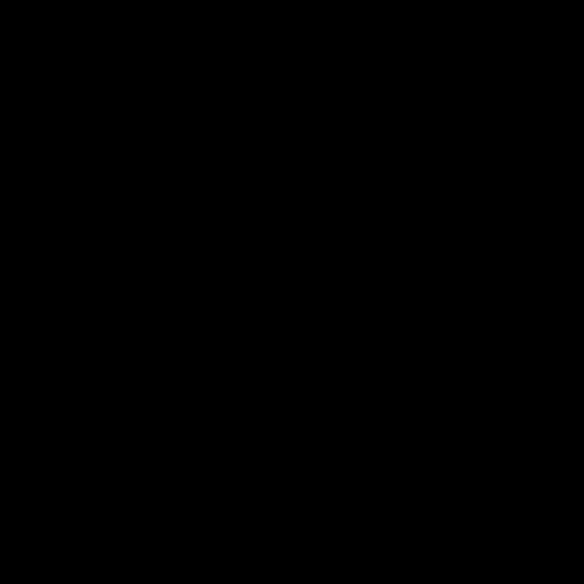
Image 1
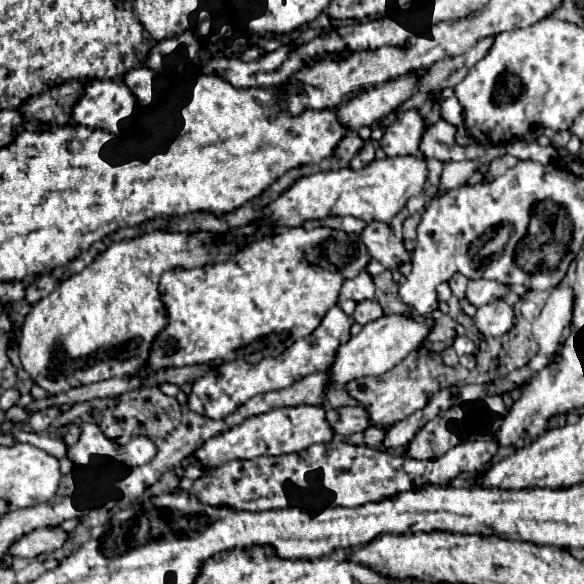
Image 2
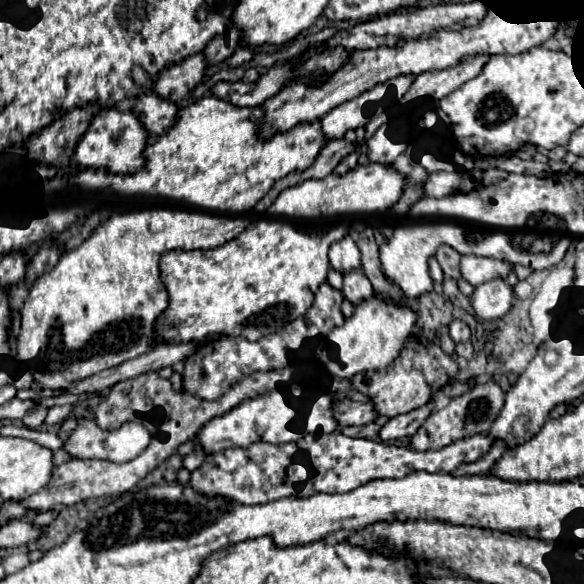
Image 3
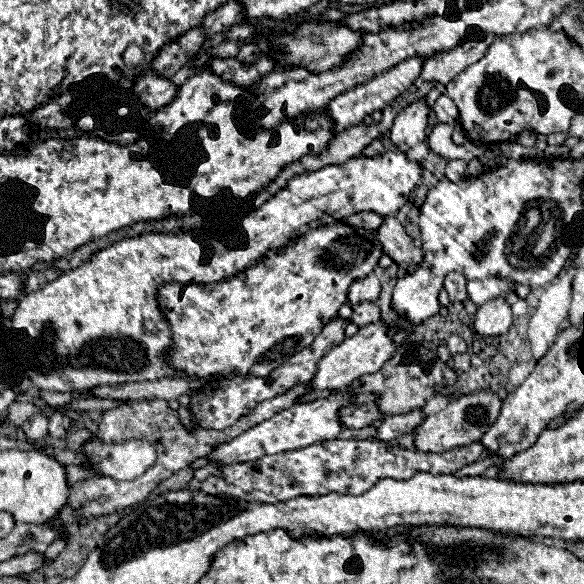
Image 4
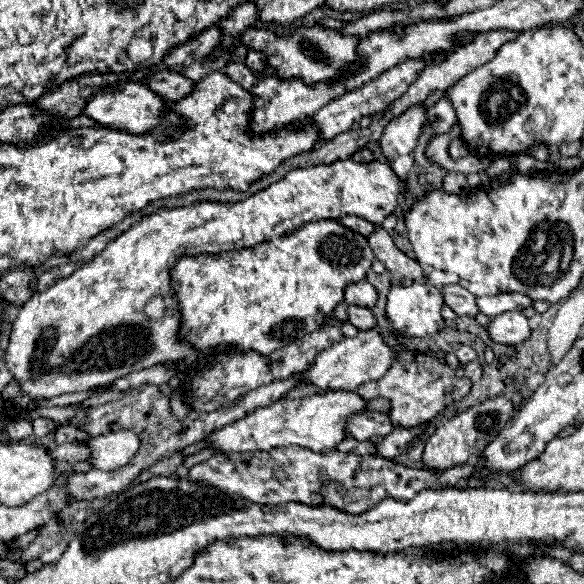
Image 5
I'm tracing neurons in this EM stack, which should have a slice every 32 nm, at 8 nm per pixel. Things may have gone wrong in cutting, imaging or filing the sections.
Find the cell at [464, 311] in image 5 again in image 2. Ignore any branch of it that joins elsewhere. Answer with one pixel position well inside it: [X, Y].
[458, 283]

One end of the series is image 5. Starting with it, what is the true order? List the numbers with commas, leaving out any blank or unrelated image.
5, 4, 3, 2

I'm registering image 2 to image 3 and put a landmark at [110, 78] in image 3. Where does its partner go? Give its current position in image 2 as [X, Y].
[105, 56]

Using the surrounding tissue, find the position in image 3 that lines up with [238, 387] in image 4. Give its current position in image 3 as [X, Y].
[229, 349]

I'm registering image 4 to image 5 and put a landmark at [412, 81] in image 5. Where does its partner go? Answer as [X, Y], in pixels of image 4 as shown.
[419, 75]

